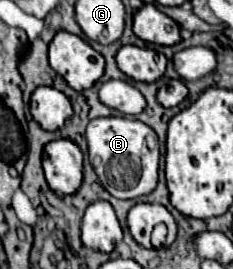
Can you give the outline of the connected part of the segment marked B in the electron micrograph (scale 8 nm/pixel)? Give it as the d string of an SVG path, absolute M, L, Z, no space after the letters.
M126 116L94 118L86 128L86 140L90 164L94 166L100 184L114 198L138 198L156 188L160 148L158 136L150 126Z

